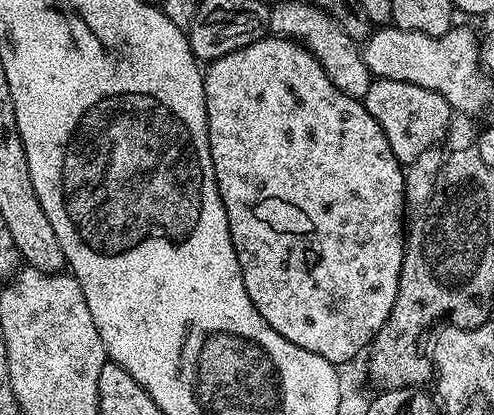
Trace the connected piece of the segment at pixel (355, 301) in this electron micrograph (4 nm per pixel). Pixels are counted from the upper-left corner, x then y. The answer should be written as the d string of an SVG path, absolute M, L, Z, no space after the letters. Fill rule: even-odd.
M266 34L260 40L212 61L204 69L203 75L207 143L211 150L217 189L227 214L231 242L239 258L243 286L247 286L247 294L251 294L255 310L263 314L271 330L279 330L287 342L295 342L295 346L303 346L303 350L311 350L311 354L319 354L327 362L344 366L348 360L355 359L360 352L362 355L368 349L395 306L407 239L403 228L401 232L401 219L407 213L405 168L397 161L395 154L391 154L387 134L383 134L379 122L371 118L364 103L339 91L331 78L327 78L321 63L307 51L304 44L286 40L283 36Z

